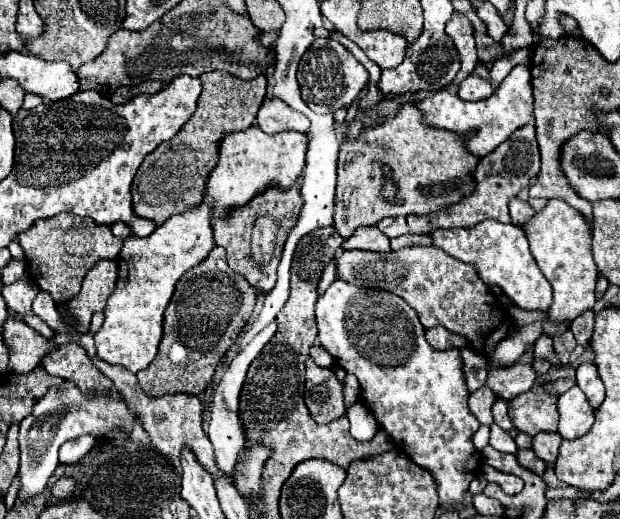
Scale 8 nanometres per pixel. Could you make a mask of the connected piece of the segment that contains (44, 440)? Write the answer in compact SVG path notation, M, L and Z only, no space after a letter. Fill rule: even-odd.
M64 381L64 385L58 389L56 387L50 389L34 405L32 415L19 423L20 473L18 477L20 477L20 489L18 489L16 499L20 503L26 503L28 499L44 491L48 479L54 475L58 467L58 449L64 441L70 441L72 437L78 437L84 433L102 437L112 427L120 427L130 433L134 421L136 421L134 413L128 409L122 395L116 391L84 395L70 381Z

